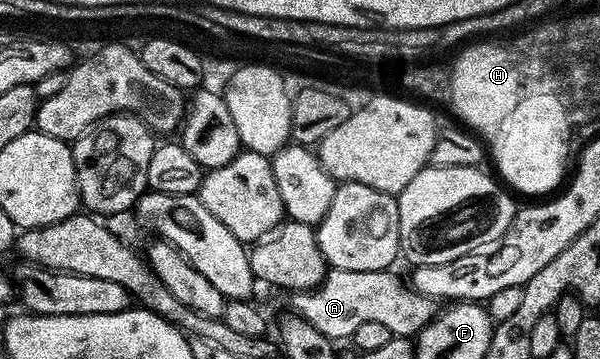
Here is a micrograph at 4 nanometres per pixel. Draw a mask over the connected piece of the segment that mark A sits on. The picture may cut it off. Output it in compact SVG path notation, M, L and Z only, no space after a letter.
M333 269L313 291L298 291L292 296L292 310L332 341L352 340L363 321L379 321L395 337L413 337L438 314L439 307L428 295L420 295L392 270L352 271Z

